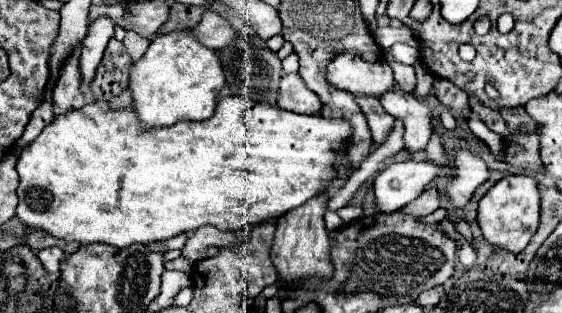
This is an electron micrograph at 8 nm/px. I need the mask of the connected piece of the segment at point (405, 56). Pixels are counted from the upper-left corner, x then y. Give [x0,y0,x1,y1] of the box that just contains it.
[383,43,419,64]

